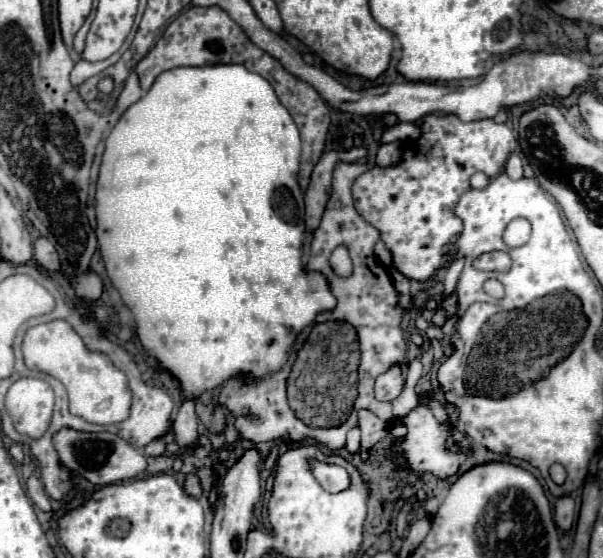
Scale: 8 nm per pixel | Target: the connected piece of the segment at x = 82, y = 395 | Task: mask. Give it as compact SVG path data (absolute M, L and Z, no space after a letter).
M49 321L27 331L27 367L57 377L69 393L69 409L73 415L95 425L121 423L129 417L131 389L127 375L115 367L107 353L89 351L79 333L67 321Z

